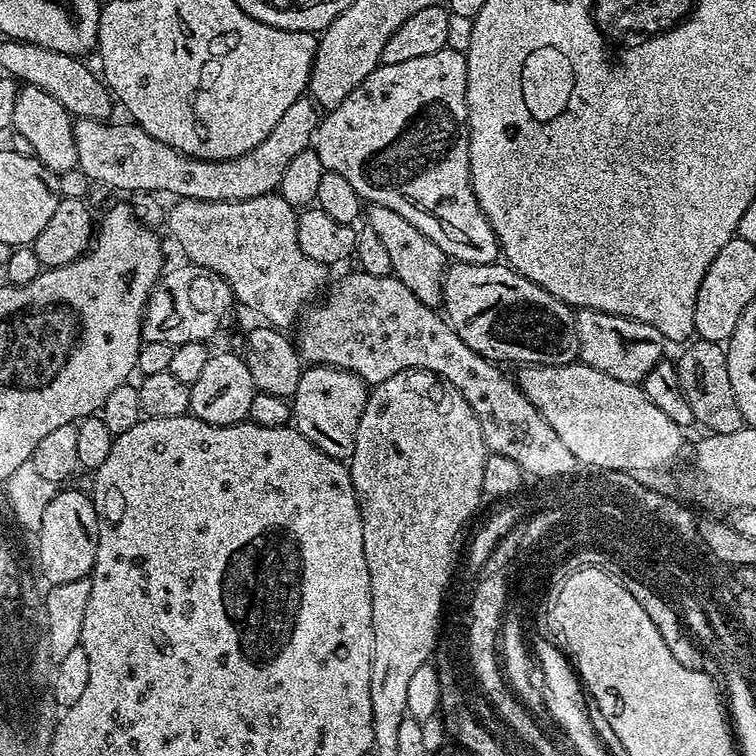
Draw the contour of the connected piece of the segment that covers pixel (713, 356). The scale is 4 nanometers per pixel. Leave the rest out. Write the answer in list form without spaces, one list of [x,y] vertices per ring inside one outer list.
[[[696,338],[684,350],[680,357],[675,357],[674,363],[680,389],[686,402],[690,402],[690,410],[694,414],[696,424],[708,428],[704,430],[712,434],[734,434],[734,430],[745,427],[742,410],[738,410],[734,389],[730,386],[728,353],[725,345]]]

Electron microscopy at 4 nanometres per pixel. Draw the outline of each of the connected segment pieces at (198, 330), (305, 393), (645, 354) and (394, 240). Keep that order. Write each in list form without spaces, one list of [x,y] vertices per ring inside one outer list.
[[[180,262],[177,268],[169,267],[152,287],[148,296],[148,304],[144,308],[144,325],[140,331],[143,343],[166,342],[170,345],[185,344],[190,341],[211,341],[211,336],[224,324],[228,311],[234,308],[234,297],[230,286],[214,270],[206,270],[206,266]]]
[[[325,364],[305,367],[298,378],[298,390],[290,398],[292,424],[306,438],[310,438],[310,442],[314,442],[314,446],[318,446],[318,450],[322,450],[330,458],[345,462],[351,461],[354,454],[354,442],[358,438],[358,422],[362,418],[362,410],[368,401],[369,391],[369,385],[353,372],[347,372],[341,368],[331,368]]]
[[[581,308],[576,312],[576,329],[580,343],[579,359],[594,366],[594,370],[602,370],[602,374],[610,374],[610,378],[618,378],[618,382],[640,384],[666,356],[664,335],[654,330],[654,326],[646,326],[646,322]]]
[[[368,204],[366,224],[367,227],[374,230],[374,234],[378,234],[378,238],[386,246],[386,251],[390,253],[392,275],[402,282],[402,286],[411,290],[414,298],[418,298],[418,302],[439,309],[444,303],[446,257],[443,250],[433,240],[426,238],[426,234],[422,234],[422,230],[418,230],[418,226],[406,222],[406,218],[402,218],[402,214],[394,214],[394,210],[386,210],[386,206]]]

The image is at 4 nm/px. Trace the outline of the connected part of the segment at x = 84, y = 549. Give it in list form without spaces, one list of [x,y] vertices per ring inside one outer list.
[[[67,488],[57,491],[42,513],[44,538],[41,541],[41,552],[44,569],[52,585],[74,582],[83,576],[91,577],[98,554],[98,514],[91,495],[87,491]]]

